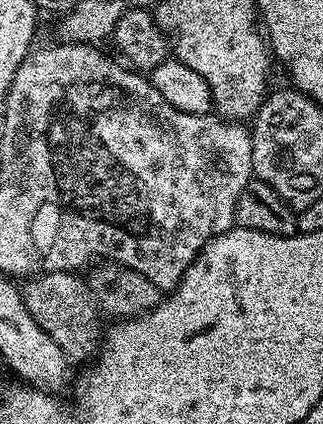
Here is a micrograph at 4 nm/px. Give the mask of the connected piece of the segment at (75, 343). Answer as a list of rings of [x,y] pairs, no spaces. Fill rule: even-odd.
[[[42,272],[28,281],[23,288],[23,299],[31,318],[46,332],[51,334],[55,346],[71,362],[92,361],[103,336],[103,313],[89,292],[88,285],[80,275],[71,272]]]

